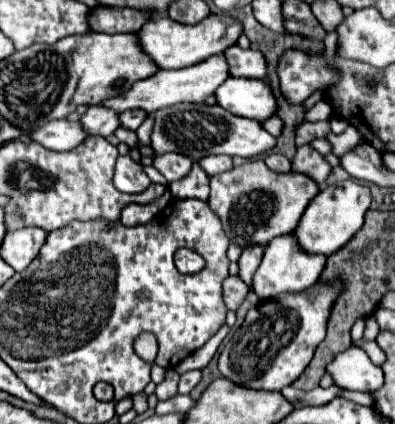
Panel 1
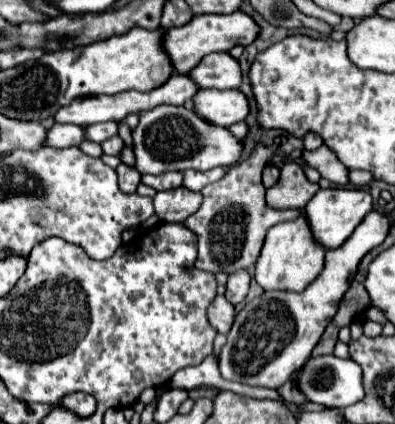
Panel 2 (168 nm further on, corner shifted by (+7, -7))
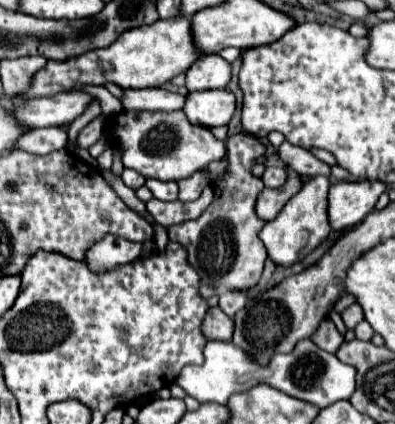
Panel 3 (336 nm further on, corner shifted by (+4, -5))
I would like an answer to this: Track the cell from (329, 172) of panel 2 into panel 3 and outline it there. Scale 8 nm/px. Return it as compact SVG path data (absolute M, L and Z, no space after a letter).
M282 142L278 148L280 158L286 162L286 166L294 168L300 176L330 176L330 166L318 158L314 158L308 150L294 146L290 142Z

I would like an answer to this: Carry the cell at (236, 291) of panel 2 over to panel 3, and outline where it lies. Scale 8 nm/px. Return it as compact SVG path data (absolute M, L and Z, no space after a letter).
M226 290L226 292L220 292L220 308L228 314L228 316L234 316L240 308L244 308L246 304L246 294L240 294L240 290Z

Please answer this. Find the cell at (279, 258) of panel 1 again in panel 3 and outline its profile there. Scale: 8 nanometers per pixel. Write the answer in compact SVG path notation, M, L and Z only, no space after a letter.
M314 176L304 182L302 190L282 208L282 212L266 222L260 232L260 240L268 250L268 258L280 266L290 268L292 264L306 258L314 248L318 248L330 236L330 224L326 216L326 196L328 196L330 180L326 176Z

